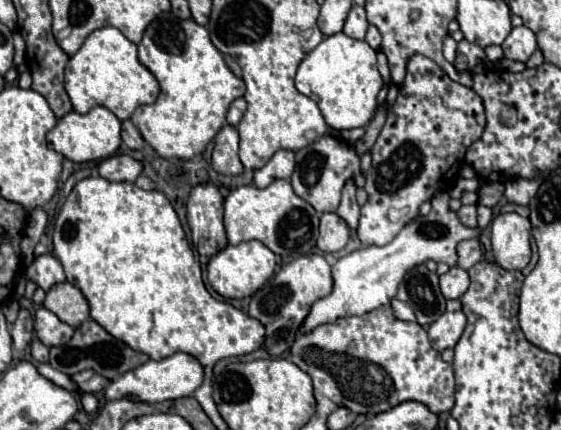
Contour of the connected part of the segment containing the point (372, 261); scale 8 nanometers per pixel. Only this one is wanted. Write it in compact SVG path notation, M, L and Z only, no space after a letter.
M437 193L431 199L431 211L427 217L417 217L411 223L407 223L397 237L383 245L383 247L361 247L345 257L341 257L333 267L333 291L327 297L317 299L313 303L309 315L305 317L305 323L301 323L301 331L297 333L309 333L319 325L333 323L341 317L349 315L365 315L381 305L387 305L395 293L399 283L403 281L405 273L415 267L425 263L427 259L433 259L435 263L447 263L449 267L457 265L457 243L463 239L475 239L481 231L479 229L469 229L461 225L457 215L449 211L449 195L447 193Z

